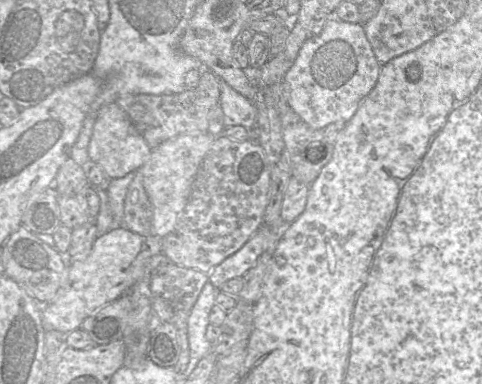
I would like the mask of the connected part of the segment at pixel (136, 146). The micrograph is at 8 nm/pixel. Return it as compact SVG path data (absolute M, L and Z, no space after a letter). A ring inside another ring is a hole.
M117 103L107 104L99 110L88 145L88 156L90 163L100 166L106 177L122 178L140 169L150 152L150 146Z

